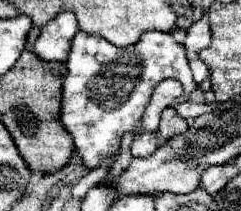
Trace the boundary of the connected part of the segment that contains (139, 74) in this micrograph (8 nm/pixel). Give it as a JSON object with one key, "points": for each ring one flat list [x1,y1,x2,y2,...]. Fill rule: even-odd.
{"points":[[84,31,74,35,66,61,60,121,72,135,76,153,88,171,100,167,104,159,118,151,120,137,134,129,156,85,164,79,180,81,186,95,198,89,198,83,192,79,186,49,176,43,170,33,144,31,138,43,126,49,108,43,100,35,90,35]]}

